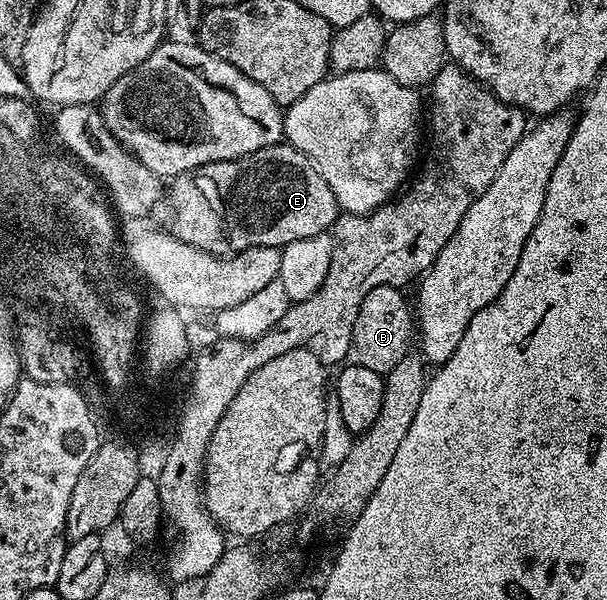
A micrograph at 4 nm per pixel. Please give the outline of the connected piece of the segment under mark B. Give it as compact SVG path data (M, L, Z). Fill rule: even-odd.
M382 285L373 288L361 302L357 324L354 325L352 349L358 365L386 376L410 351L409 340L413 338L413 312L409 310L403 292L395 286Z

